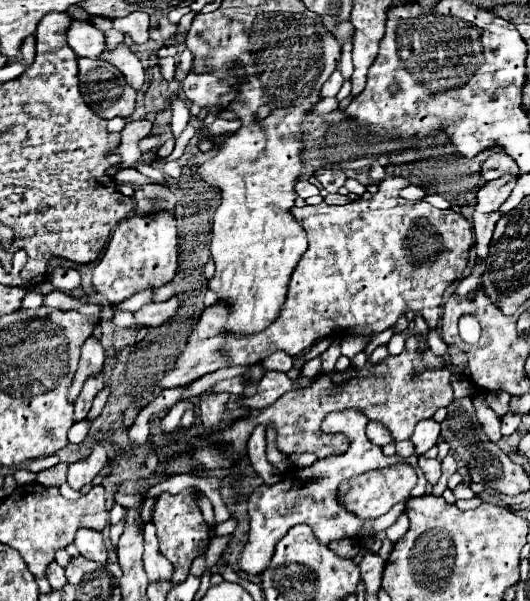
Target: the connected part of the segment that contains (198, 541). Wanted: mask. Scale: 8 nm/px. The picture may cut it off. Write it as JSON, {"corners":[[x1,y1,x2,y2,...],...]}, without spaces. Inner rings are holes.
{"corners":[[194,488,190,490,182,490,176,496,170,494,162,494,160,498,156,498,154,504,154,512,152,512,152,522,158,530,158,540,160,540,160,552,172,562,174,573,172,576,172,584,180,584,184,582,189,575,190,564,194,562,194,558,198,558,202,554,202,548,208,546,210,540,210,530,208,524,202,518,202,510,196,502,196,492],[166,520,172,520,172,526,168,528]]}

